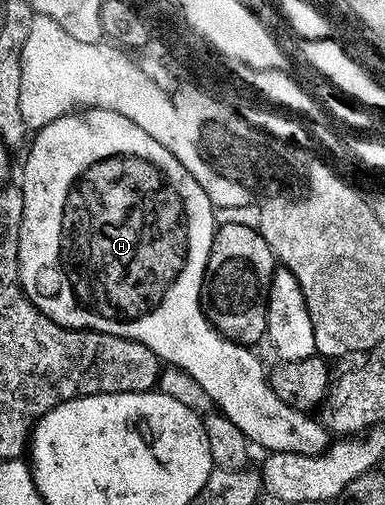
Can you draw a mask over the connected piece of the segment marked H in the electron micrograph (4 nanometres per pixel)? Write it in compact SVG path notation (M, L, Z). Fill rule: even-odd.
M89 109L77 111L72 115L66 115L55 123L51 123L45 129L40 130L36 137L27 163L25 165L25 210L23 211L23 223L21 224L21 288L29 302L36 305L39 312L50 317L56 325L63 325L67 329L80 329L91 333L106 333L122 337L128 341L143 343L166 365L174 369L181 369L191 375L193 379L205 391L214 406L226 417L235 423L243 431L243 435L249 438L254 446L257 445L269 453L294 453L295 455L307 455L308 457L320 457L329 453L331 449L330 430L321 424L316 416L301 413L298 409L287 407L279 395L269 386L267 369L261 366L261 361L256 357L252 348L237 344L236 341L227 341L214 329L211 322L205 318L205 312L201 309L201 289L205 285L205 272L207 263L211 259L211 247L218 231L217 215L211 199L203 187L163 147L163 143L155 143L143 127L131 123L123 115L106 109Z

